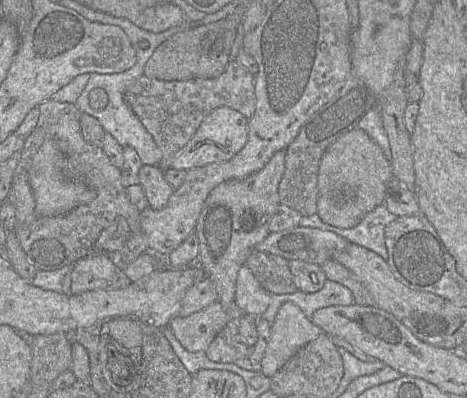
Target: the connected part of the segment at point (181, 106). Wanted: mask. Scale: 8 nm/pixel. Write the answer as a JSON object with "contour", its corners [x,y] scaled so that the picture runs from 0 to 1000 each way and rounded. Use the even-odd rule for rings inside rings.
{"contour":[[[493,151],[478,186],[463,196],[411,196],[390,204],[347,204],[304,188],[268,231],[268,251],[300,299],[313,327],[325,339],[334,364],[347,382],[338,412],[347,425],[362,425],[364,407],[405,357],[426,317],[458,274],[493,269],[535,299],[548,274],[546,188],[531,181],[503,151]]]}

